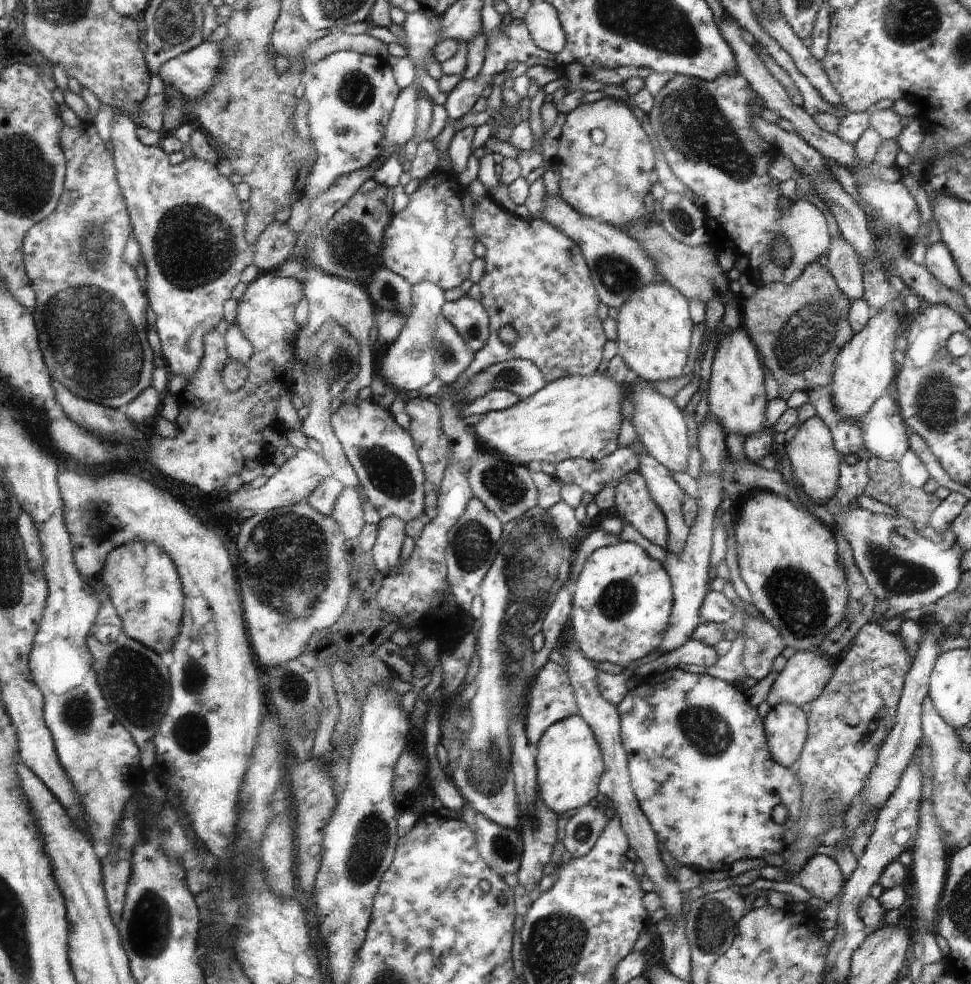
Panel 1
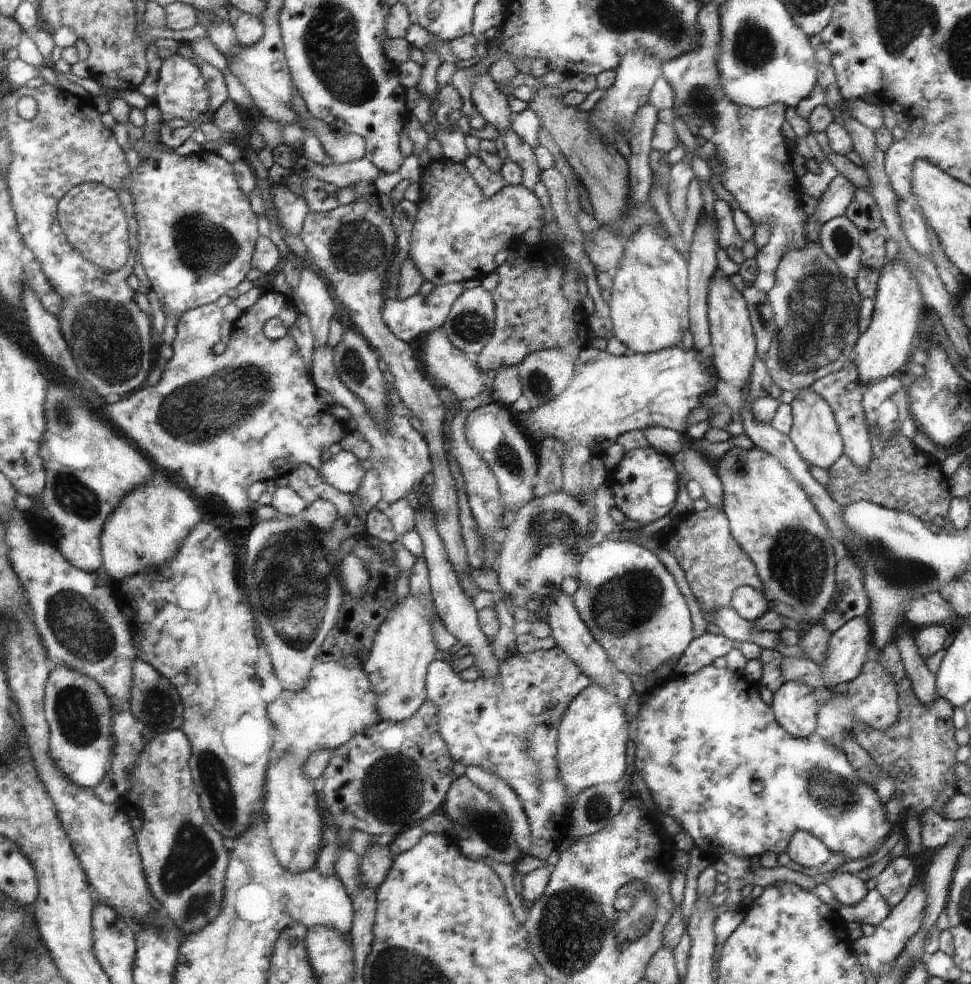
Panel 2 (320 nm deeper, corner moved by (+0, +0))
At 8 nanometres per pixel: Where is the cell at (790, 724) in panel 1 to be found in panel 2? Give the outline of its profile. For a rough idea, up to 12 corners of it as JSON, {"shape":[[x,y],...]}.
{"shape":[[786,681],[773,692],[775,718],[796,738],[814,732],[812,687]]}

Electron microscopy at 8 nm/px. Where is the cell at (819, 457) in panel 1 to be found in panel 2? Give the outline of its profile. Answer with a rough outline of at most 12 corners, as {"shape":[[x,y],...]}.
{"shape":[[812,387],[791,402],[790,440],[806,464],[844,455],[834,413]]}

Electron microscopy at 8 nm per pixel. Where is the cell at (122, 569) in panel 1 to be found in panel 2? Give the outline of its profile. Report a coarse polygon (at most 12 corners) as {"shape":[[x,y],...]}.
{"shape":[[170,474],[111,512],[103,568],[115,582],[157,569],[200,522]]}

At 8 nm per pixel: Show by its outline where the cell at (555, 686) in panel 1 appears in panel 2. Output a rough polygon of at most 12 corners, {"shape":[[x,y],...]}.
{"shape":[[558,646],[428,670],[454,762],[511,786],[540,860],[571,839],[558,726],[591,678]]}

